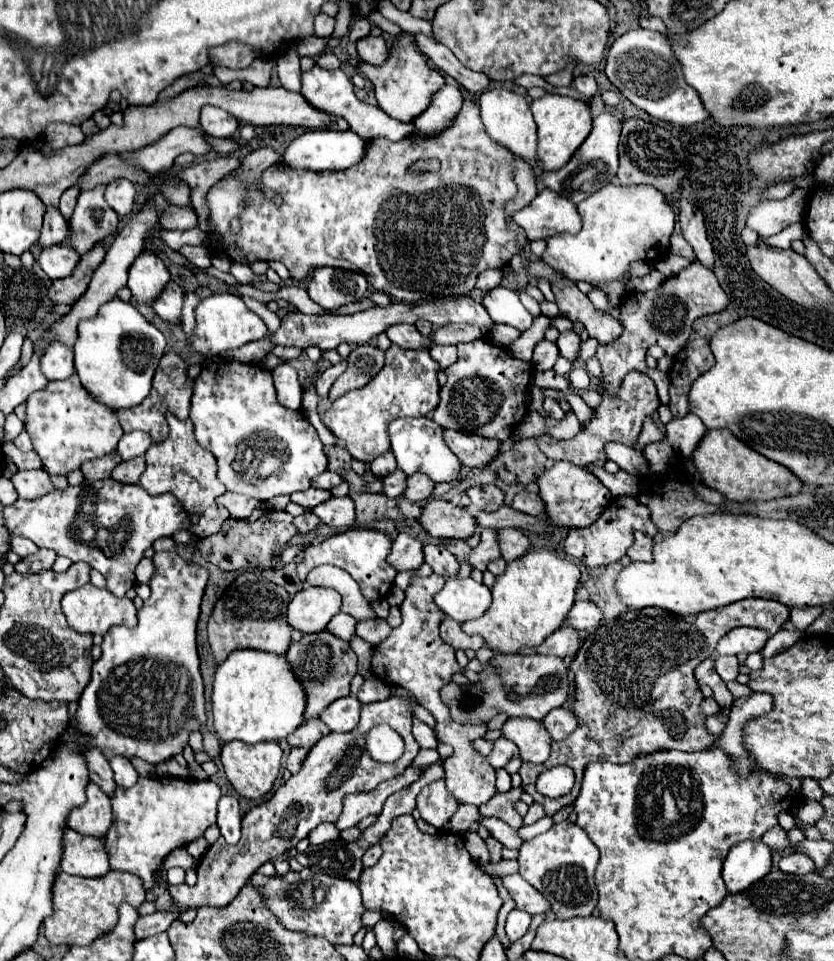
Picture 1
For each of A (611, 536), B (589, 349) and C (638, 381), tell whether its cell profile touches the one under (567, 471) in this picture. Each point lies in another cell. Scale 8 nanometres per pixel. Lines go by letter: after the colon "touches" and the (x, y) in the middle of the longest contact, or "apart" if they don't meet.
A: touches (595, 519)
B: apart
C: touches (569, 462)

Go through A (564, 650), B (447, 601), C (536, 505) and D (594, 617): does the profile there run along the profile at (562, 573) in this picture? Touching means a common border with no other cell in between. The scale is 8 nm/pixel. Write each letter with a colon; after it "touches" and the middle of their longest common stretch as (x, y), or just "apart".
A: touches (548, 635)
B: touches (484, 612)
C: apart
D: touches (567, 613)

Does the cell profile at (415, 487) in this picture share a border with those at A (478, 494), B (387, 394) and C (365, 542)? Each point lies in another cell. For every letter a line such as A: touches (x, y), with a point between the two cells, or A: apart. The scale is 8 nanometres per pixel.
A: apart
B: apart
C: apart

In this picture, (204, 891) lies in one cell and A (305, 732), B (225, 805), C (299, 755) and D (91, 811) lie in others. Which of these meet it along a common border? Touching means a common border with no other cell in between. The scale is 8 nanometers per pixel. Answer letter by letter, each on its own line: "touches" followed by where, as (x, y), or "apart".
A: touches (319, 739)
B: touches (240, 836)
C: touches (302, 762)
D: apart

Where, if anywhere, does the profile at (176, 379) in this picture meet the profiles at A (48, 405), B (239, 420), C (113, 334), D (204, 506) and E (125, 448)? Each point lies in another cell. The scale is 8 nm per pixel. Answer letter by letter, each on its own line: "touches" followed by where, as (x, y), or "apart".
A: touches (119, 422)
B: touches (190, 398)
C: touches (150, 388)
D: touches (168, 424)
E: touches (142, 431)

